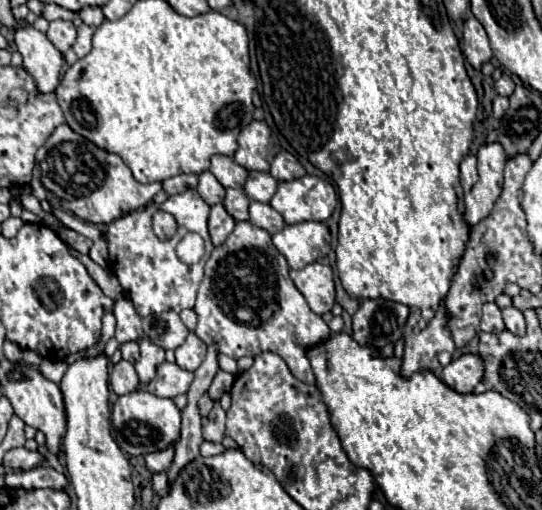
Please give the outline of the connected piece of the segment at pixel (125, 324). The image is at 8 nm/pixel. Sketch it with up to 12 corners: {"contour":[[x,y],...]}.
{"contour":[[114,301],[114,337],[148,337],[176,349],[190,333],[178,313],[138,317],[132,301]]}

